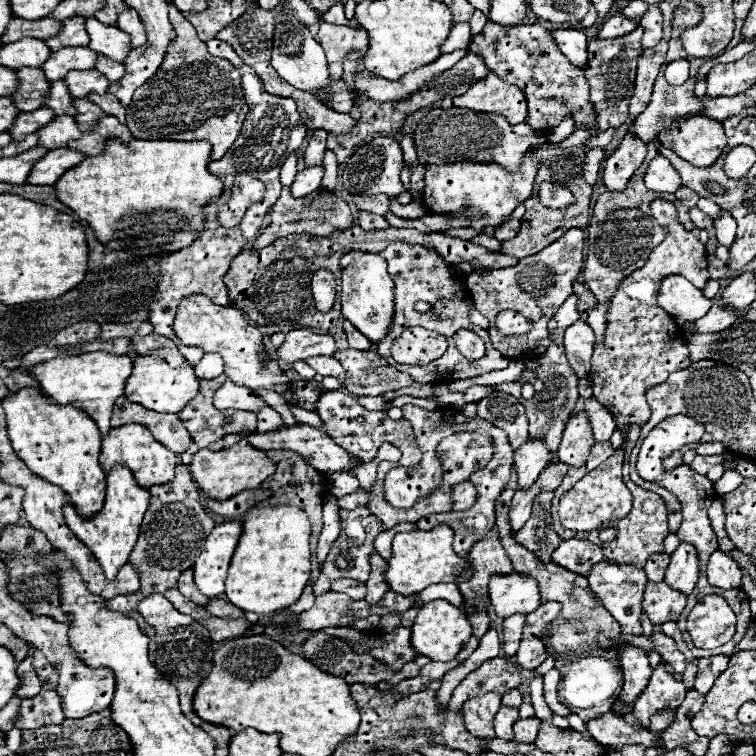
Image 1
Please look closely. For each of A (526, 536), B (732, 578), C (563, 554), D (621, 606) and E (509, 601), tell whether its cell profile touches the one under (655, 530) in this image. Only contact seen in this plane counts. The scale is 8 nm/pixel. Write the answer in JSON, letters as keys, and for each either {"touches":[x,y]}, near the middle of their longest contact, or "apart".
{"A":{"touches":[552,523]},"B":"apart","C":{"touches":[589,541]},"D":{"touches":[622,564]},"E":"apart"}

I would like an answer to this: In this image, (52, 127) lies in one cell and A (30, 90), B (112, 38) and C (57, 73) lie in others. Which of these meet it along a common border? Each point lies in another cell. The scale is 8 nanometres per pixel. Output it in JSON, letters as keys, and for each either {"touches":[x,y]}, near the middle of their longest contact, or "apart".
{"A":"apart","B":"apart","C":"apart"}

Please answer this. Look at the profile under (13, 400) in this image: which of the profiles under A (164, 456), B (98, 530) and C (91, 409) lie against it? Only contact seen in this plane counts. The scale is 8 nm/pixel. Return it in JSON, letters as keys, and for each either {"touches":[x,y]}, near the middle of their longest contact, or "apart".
{"A":{"touches":[99,456]},"B":{"touches":[99,510]},"C":{"touches":[78,408]}}

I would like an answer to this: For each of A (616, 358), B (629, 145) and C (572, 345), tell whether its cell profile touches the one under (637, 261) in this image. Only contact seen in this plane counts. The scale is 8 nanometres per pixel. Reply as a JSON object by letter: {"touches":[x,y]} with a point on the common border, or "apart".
{"A":{"touches":[614,293]},"B":{"touches":[619,191]},"C":{"touches":[592,331]}}

